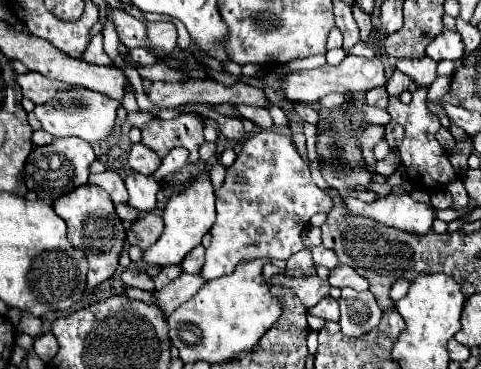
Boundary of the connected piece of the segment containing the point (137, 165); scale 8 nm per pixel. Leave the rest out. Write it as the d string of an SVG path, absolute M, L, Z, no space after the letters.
M133 144L131 150L129 150L129 156L127 156L127 164L129 164L129 168L133 168L135 172L145 174L145 176L151 176L151 174L159 168L161 160L159 160L159 156L157 156L153 150L149 150L147 146L143 146L143 144Z

